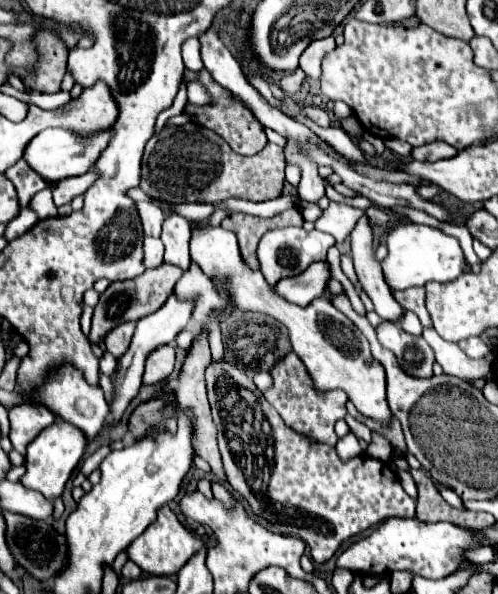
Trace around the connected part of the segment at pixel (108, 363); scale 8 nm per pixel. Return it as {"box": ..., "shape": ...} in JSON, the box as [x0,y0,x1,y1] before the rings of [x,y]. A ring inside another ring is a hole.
{"box":[99,351,117,375],"shape":[[[103,351],[101,359],[99,359],[99,367],[101,367],[101,371],[103,371],[105,375],[113,375],[113,373],[115,373],[115,367],[117,367],[117,359],[111,357],[111,353]]]}

